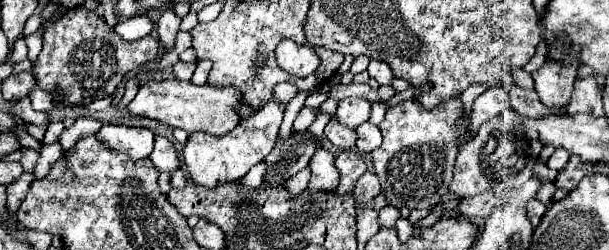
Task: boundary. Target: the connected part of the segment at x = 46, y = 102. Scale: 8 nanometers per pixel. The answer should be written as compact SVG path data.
M35 85L35 88L31 91L29 98L33 109L36 111L49 111L55 106L59 108L65 107L62 103L54 105L51 95L46 91L43 91L39 85Z

